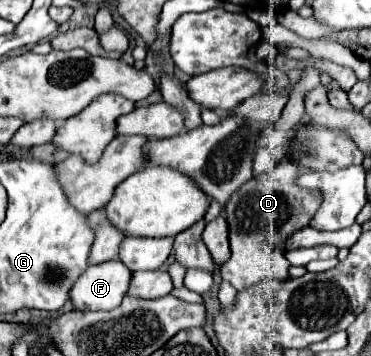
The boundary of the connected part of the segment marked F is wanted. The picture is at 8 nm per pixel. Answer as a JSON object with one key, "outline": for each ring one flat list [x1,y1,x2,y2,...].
{"outline":[[109,260,97,266,89,266,81,278,73,284,69,300,75,310,97,312,113,310,121,304,129,288,131,272,119,260]]}

